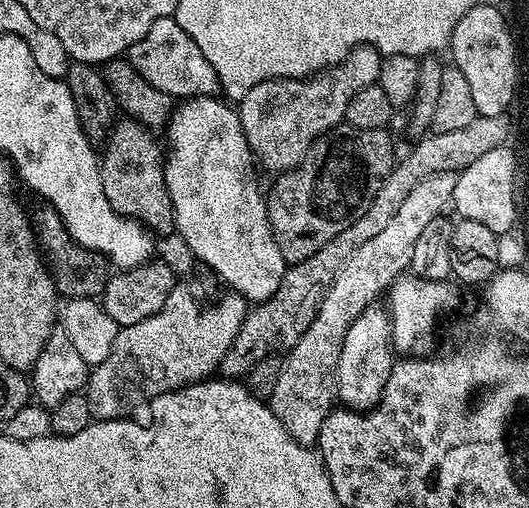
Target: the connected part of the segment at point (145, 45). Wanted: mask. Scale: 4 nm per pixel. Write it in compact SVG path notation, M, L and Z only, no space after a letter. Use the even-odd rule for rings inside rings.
M169 17L154 21L154 25L150 25L146 37L142 37L142 41L138 41L134 46L128 48L126 59L142 78L150 85L154 85L154 89L167 95L173 97L215 96L220 91L220 82L214 73L214 65L210 65L210 61L206 61L206 57L202 57L202 49L198 49L198 45L194 45L190 36L176 24L175 18Z

